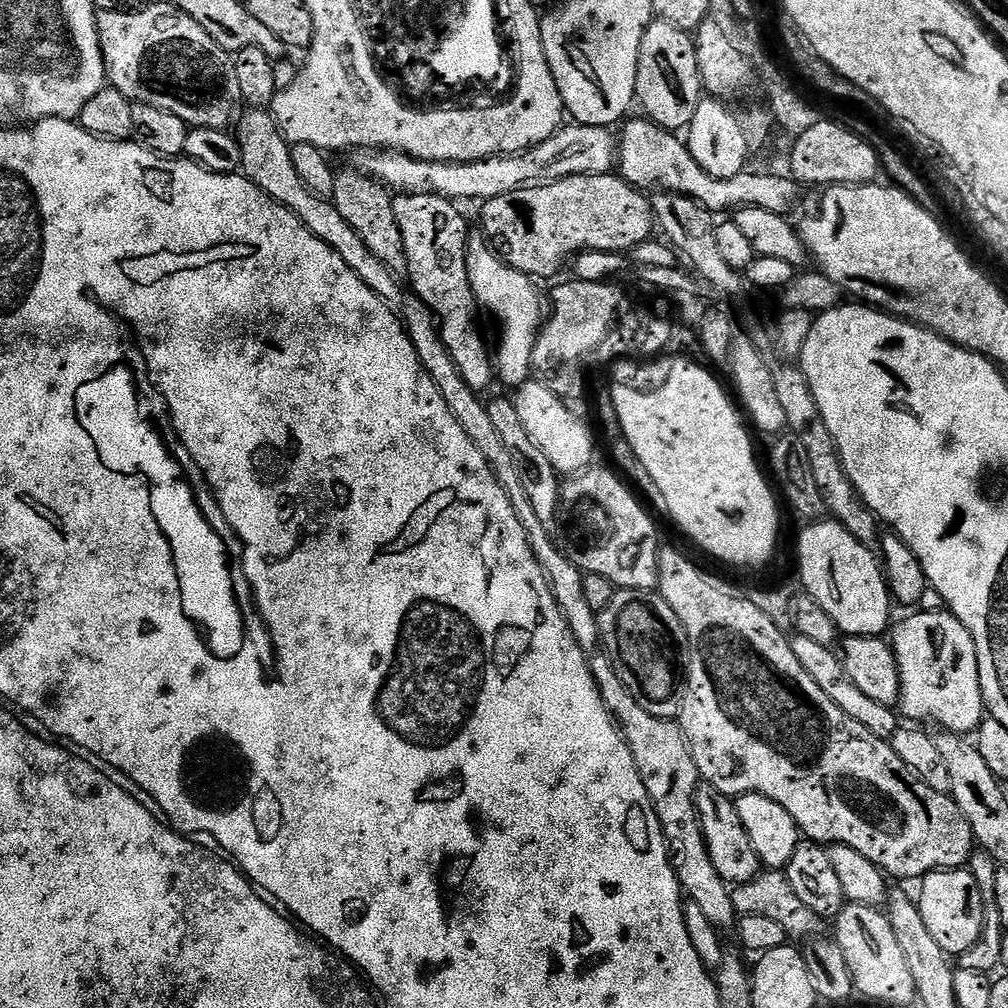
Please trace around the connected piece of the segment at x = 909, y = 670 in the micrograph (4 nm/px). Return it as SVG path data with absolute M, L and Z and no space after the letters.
M916 612L908 616L900 625L890 632L890 643L896 654L896 665L900 668L900 703L899 711L909 716L909 721L937 720L939 727L945 732L957 734L972 734L979 728L981 720L985 719L986 709L984 695L980 689L980 671L978 670L978 654L976 643L962 626L962 622L951 612Z

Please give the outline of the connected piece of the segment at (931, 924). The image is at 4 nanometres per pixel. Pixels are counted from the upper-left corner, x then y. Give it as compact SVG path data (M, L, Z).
M967 867L946 868L938 872L932 872L919 881L918 887L920 887L918 903L922 914L922 922L926 922L930 934L938 941L938 946L942 946L942 950L948 952L949 957L959 958L963 952L970 950L970 946L974 946L981 936L985 935L984 908L986 908L986 901L978 890L978 882L972 877L972 873Z

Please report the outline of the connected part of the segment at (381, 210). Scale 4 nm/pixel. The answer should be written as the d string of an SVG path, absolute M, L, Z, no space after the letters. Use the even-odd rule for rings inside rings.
M359 170L352 172L336 172L334 182L334 194L330 197L332 205L350 222L354 228L354 234L362 240L370 254L378 258L391 272L397 274L407 273L408 259L404 253L404 243L402 242L402 230L398 230L398 222L394 218L393 193L385 188L379 180L365 176Z

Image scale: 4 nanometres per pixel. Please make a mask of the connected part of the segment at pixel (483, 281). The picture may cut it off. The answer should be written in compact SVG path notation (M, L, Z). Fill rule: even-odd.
M480 234L468 237L466 270L470 286L476 295L476 303L487 315L489 312L500 323L500 349L497 352L495 349L494 352L494 368L498 373L499 383L501 380L509 390L518 389L533 379L532 355L536 337L542 329L540 296L535 288L537 285L533 277L514 270L507 262L501 260L493 252L491 244Z

